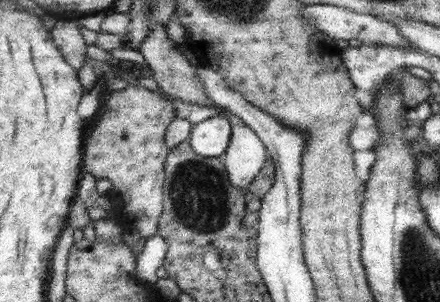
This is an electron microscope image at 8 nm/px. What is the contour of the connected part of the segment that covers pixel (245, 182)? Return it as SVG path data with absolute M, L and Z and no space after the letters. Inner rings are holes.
M218 105L215 108L224 114L231 127L230 142L221 157L227 171L227 180L246 193L268 158L267 152L260 139L237 116Z

